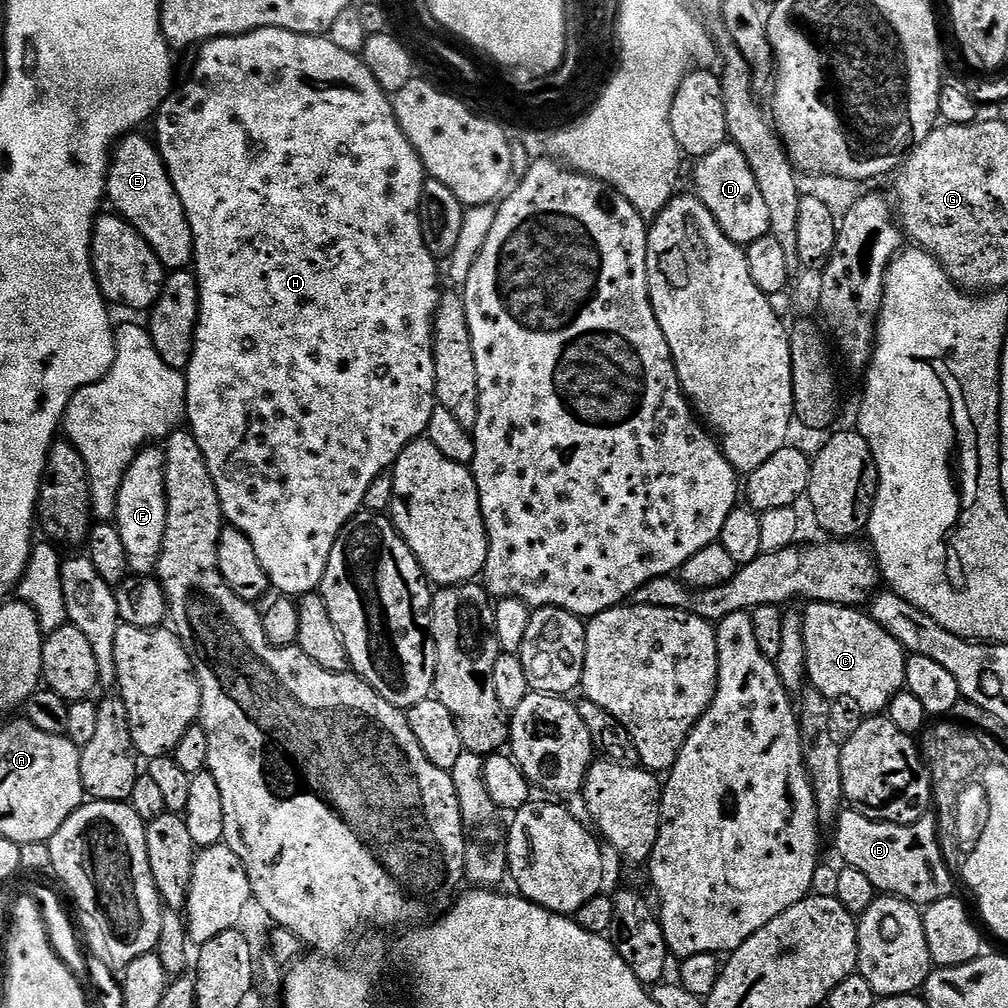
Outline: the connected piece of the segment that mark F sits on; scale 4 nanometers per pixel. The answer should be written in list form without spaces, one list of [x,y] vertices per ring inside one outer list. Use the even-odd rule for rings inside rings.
[[[149,446],[141,450],[130,462],[126,474],[122,478],[122,486],[118,490],[118,506],[114,517],[114,525],[121,535],[122,543],[126,548],[126,558],[129,569],[136,574],[155,573],[156,564],[162,554],[162,542],[166,538],[166,514],[168,503],[166,502],[166,458],[163,447]]]

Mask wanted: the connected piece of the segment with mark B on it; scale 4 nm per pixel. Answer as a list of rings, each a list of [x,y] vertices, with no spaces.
[[[844,810],[837,815],[834,827],[837,854],[847,867],[862,870],[874,882],[877,893],[897,896],[917,906],[953,895],[953,869],[944,861],[935,815],[923,816],[913,824],[888,824],[885,820],[871,820],[862,812]]]

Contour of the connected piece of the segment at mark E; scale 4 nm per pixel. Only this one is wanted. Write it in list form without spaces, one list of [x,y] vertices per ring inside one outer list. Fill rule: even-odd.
[[[129,134],[117,143],[112,150],[112,158],[108,161],[108,190],[107,203],[112,203],[115,215],[121,220],[127,221],[142,239],[152,247],[154,254],[163,262],[165,269],[184,270],[193,263],[192,231],[190,222],[186,218],[186,210],[178,198],[178,194],[172,185],[172,179],[164,160],[160,157],[160,149],[151,139],[144,134]]]

